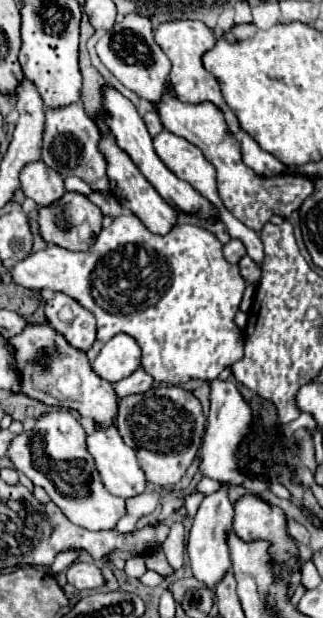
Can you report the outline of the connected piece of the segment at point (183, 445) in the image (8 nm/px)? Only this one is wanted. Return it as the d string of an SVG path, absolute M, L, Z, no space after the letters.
M159 385L145 393L129 395L119 401L117 429L123 441L135 449L139 467L151 485L175 485L191 465L203 437L203 409L199 399L179 385Z

